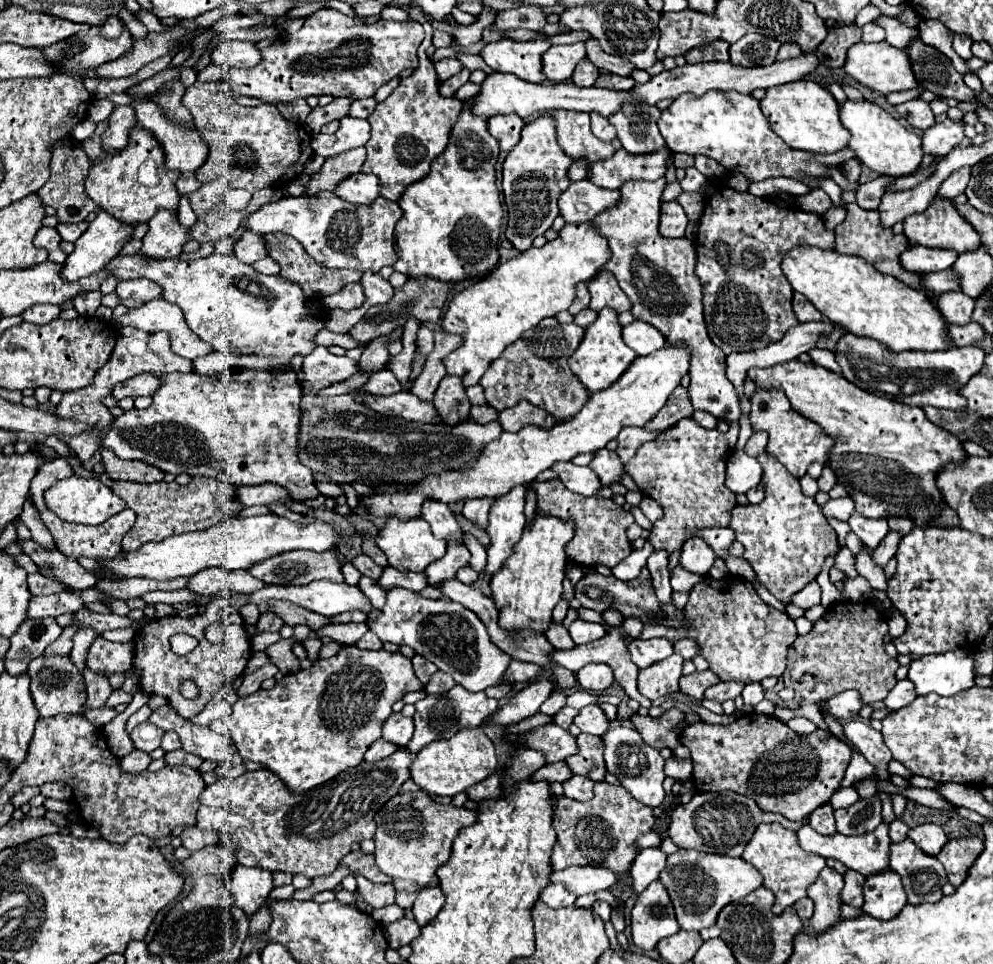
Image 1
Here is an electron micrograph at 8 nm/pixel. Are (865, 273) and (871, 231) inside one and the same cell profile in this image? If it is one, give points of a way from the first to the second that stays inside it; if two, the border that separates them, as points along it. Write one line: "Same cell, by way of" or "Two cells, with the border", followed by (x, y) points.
Two cells, with the border (835, 249), (843, 254), (861, 256), (861, 258), (870, 262), (882, 273), (893, 275), (913, 290), (921, 290), (928, 297), (933, 298)

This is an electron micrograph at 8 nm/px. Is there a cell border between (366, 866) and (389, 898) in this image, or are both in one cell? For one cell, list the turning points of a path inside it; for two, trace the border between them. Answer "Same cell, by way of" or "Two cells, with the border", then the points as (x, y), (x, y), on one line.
Two cells, with the border (354, 874), (362, 874), (363, 876), (365, 876), (365, 878), (367, 878), (367, 880), (370, 880), (371, 882), (392, 883)

